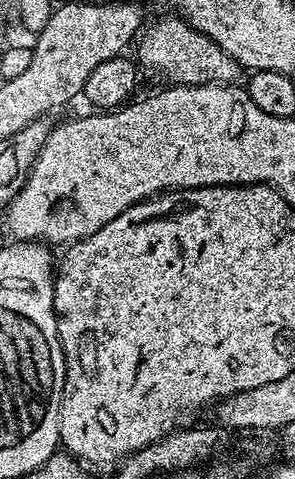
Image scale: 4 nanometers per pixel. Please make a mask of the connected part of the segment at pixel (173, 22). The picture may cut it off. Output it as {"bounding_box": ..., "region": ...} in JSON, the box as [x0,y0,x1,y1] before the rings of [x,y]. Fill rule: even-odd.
{"bounding_box":[134,16,242,86],"region":[[[179,16],[171,17],[154,23],[152,27],[149,25],[139,35],[134,46],[134,58],[141,67],[144,65],[146,69],[169,78],[167,81],[177,86],[201,86],[215,82],[232,84],[239,79],[236,77],[242,74],[241,66],[229,54],[222,52],[222,48],[218,48],[210,36],[198,32]]]}

